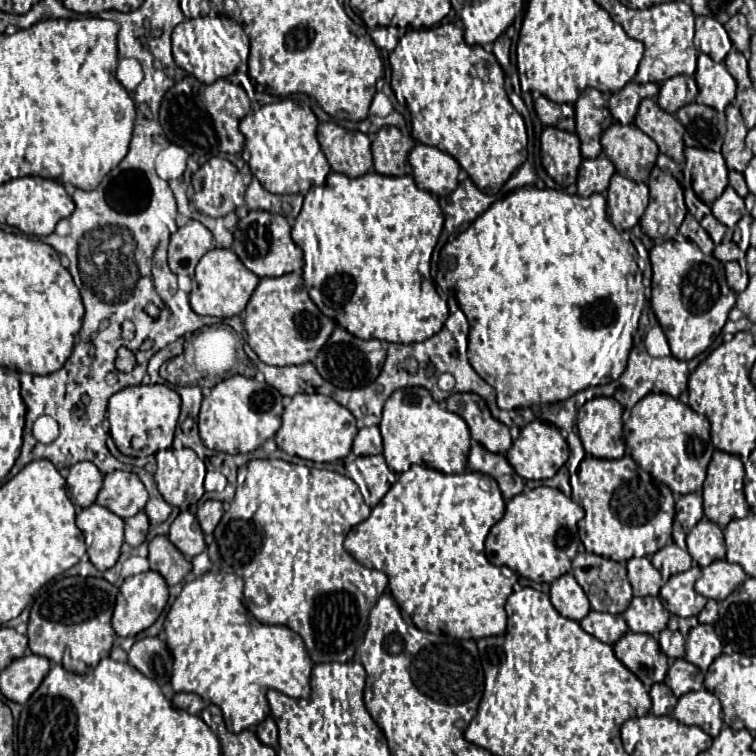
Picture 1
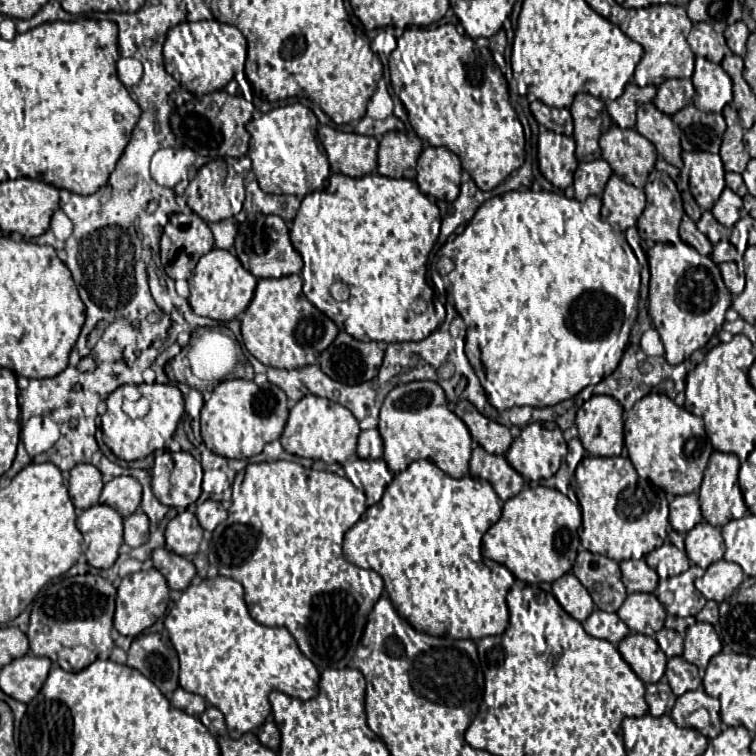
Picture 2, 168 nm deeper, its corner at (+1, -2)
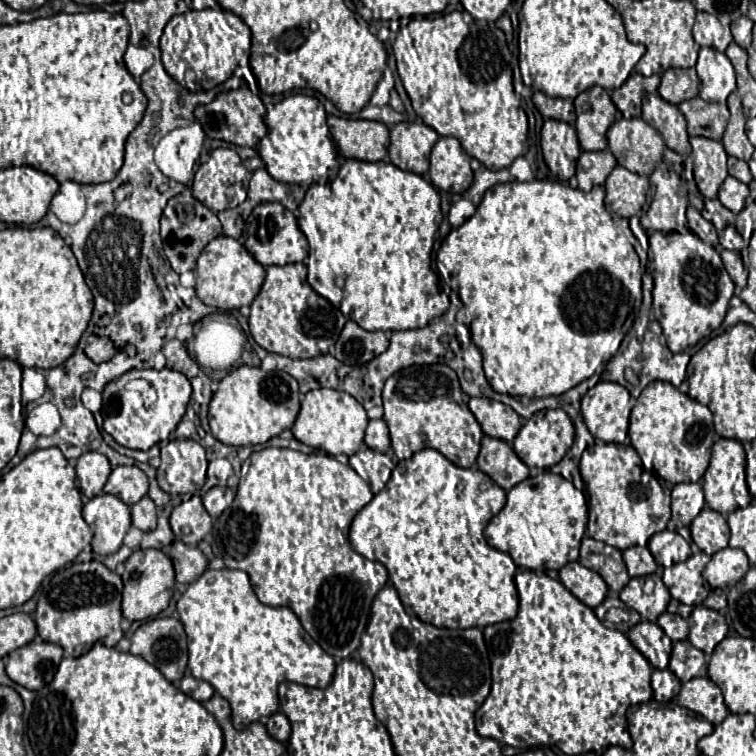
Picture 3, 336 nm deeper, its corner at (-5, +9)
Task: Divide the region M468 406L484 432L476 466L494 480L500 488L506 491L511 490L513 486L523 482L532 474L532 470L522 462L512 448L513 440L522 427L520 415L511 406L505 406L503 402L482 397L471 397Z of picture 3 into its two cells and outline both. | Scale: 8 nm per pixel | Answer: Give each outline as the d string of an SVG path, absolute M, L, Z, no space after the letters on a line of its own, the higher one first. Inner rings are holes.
M471 397L468 406L484 435L506 440L512 445L522 425L520 415L511 406L482 397Z
M487 435L481 441L476 466L506 491L532 474L532 470L517 456L512 445L506 440Z

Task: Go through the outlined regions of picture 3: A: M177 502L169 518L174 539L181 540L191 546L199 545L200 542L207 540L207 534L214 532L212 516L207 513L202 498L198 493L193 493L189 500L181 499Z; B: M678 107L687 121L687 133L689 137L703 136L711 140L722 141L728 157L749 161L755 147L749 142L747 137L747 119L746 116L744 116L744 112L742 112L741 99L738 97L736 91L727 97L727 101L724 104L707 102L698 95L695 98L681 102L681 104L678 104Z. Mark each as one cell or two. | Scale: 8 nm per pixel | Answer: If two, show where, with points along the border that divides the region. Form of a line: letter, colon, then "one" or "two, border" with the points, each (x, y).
A: one
B: two, border (726, 103), (729, 117), (722, 133), (722, 140)

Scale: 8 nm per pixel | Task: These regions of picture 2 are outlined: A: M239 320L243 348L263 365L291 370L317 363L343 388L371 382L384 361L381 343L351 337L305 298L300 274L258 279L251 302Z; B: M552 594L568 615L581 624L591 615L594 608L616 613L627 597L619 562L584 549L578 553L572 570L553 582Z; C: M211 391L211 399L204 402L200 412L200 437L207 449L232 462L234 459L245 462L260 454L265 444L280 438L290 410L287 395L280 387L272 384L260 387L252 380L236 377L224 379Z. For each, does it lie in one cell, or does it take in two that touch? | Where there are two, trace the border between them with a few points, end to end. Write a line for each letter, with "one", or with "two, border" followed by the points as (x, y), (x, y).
A: two, border (339, 329), (333, 340), (318, 355), (317, 362)
B: two, border (571, 571), (588, 593), (594, 607)
C: one

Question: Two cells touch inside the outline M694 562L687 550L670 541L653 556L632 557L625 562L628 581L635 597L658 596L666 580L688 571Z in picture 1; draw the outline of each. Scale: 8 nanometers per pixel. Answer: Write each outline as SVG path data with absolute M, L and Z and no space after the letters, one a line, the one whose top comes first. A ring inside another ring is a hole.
M672 541L656 551L653 556L649 556L649 558L652 565L660 571L665 581L676 575L676 573L688 571L694 564L690 553L685 549L681 549Z
M649 556L632 557L625 562L628 581L635 597L658 596L665 584L662 574L650 561Z

